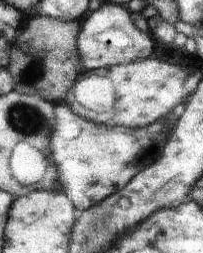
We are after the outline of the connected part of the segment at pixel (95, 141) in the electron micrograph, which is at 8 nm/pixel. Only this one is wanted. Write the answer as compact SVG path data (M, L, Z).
M67 103L57 105L56 121L58 125L52 137L52 159L60 172L60 191L82 211L117 194L137 174L160 158L171 129L166 119L136 129L107 126L80 117Z

